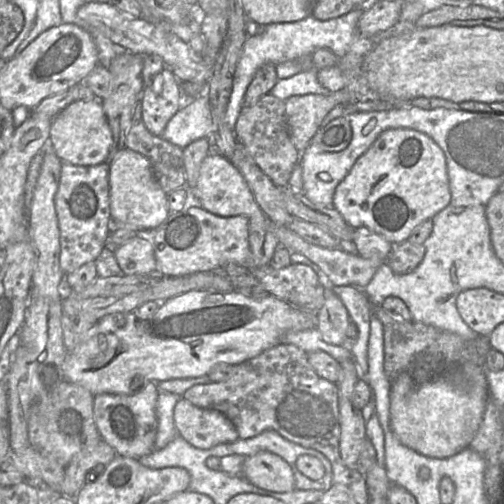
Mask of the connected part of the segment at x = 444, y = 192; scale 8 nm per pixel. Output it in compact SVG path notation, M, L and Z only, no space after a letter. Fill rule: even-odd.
M412 129L383 131L360 156L348 175L337 185L333 208L353 228L366 227L392 243L393 248L405 242L423 222L431 220L449 205L451 193L446 158L437 143L426 134Z

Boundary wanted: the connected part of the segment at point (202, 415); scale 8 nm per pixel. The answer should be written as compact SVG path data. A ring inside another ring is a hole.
M183 398L175 405L174 423L181 437L200 449L239 439L236 427L223 413L197 407Z

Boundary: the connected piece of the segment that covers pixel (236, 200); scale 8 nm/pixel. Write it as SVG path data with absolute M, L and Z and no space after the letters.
M208 136L207 138L213 151L201 164L196 186L191 193L191 201L199 204L208 212L223 217L243 215L250 218L257 211L262 211L239 170L217 151L214 137Z

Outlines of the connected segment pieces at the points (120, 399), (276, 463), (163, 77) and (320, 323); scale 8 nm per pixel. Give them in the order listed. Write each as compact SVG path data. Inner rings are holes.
M149 382L131 395L106 393L94 396L93 415L97 430L118 455L139 459L156 449L156 403L159 392L158 382Z
M269 451L246 457L242 475L250 483L265 490L282 493L295 489L291 466L282 457Z
M169 68L156 74L151 86L144 87L142 119L155 136L161 137L165 127L180 109L179 81Z
M326 284L324 302L317 313L317 328L324 341L336 346L348 344L349 322L344 304Z

